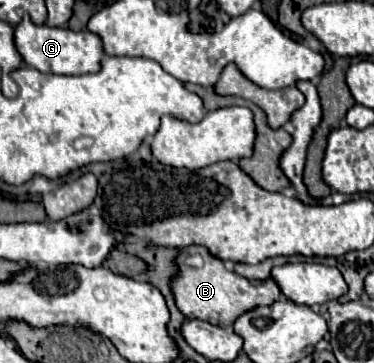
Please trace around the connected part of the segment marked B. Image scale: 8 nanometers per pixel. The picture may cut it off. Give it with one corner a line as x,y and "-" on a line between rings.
204,250
204,264
200,268
178,266
178,272
170,278
170,290
174,294
178,310
186,318
206,320
220,328
230,326
246,310
252,310
256,306
270,306
280,296
280,288
272,278
262,282
246,280
234,272
228,272
222,260
210,256
206,250

